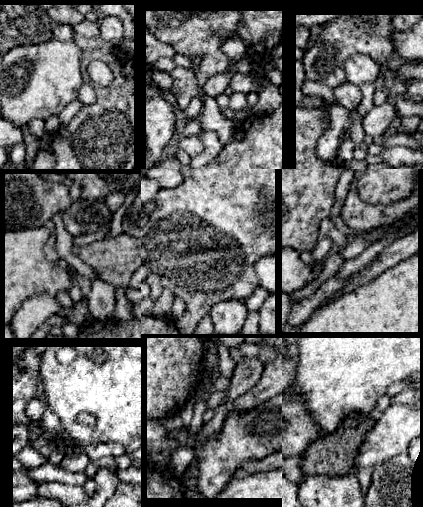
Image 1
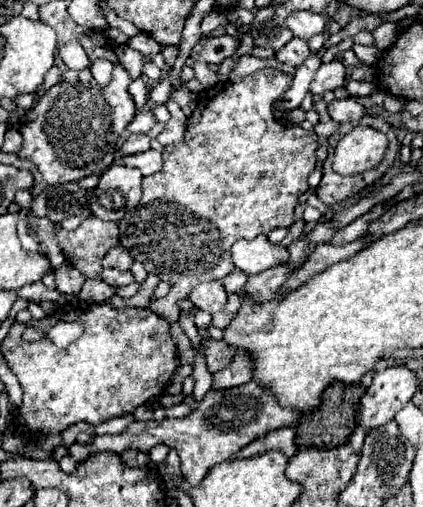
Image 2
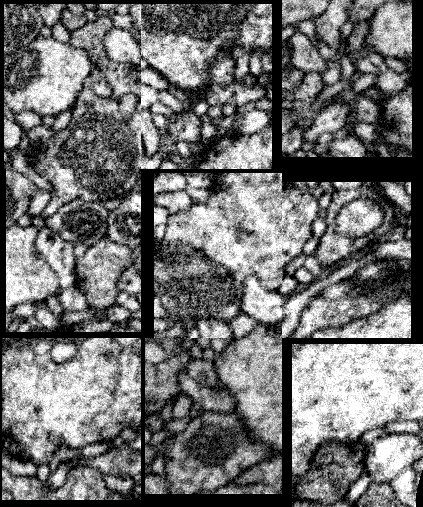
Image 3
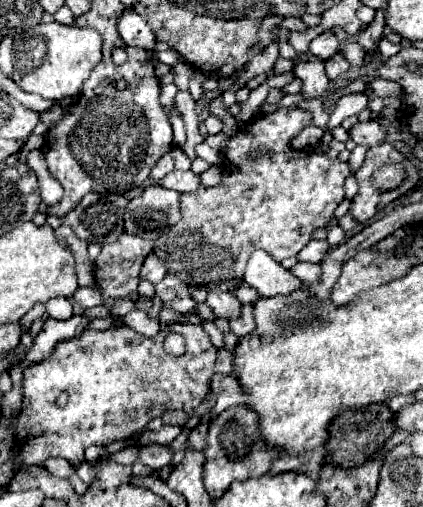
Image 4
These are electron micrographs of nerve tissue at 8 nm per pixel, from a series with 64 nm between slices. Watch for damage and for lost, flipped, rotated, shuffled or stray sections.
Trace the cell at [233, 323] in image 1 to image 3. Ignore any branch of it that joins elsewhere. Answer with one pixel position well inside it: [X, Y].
[216, 334]

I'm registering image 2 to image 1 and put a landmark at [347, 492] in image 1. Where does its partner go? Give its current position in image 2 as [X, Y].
[337, 465]

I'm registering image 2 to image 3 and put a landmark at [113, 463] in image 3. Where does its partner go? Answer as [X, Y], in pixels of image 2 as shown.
[128, 439]

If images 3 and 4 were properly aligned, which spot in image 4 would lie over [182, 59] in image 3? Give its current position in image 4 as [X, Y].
[203, 37]

